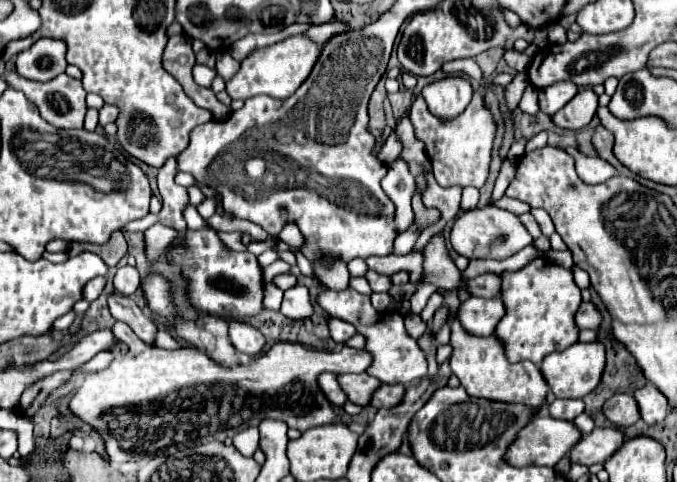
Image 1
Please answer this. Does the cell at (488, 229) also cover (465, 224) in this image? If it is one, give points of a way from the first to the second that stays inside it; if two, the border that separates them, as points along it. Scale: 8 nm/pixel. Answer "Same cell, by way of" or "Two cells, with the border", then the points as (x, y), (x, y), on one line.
Same cell, by way of (478, 221)

